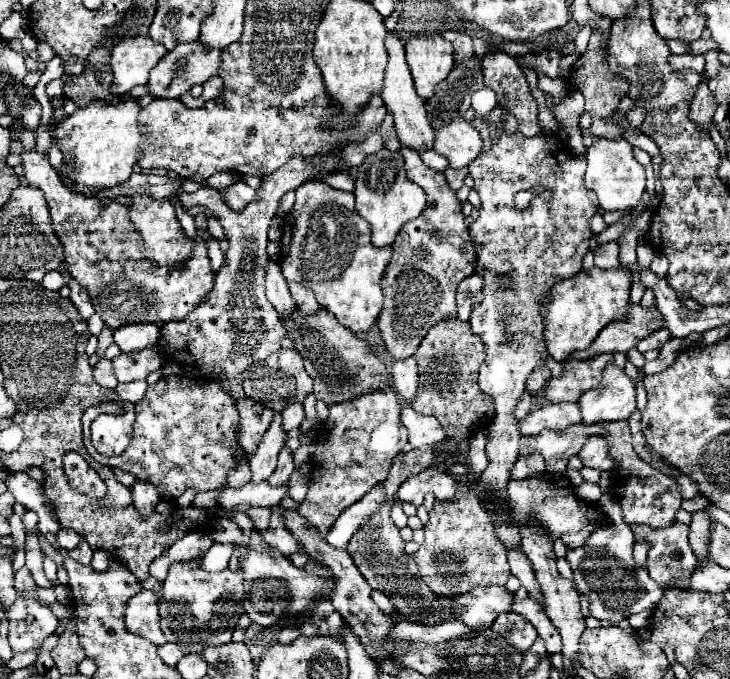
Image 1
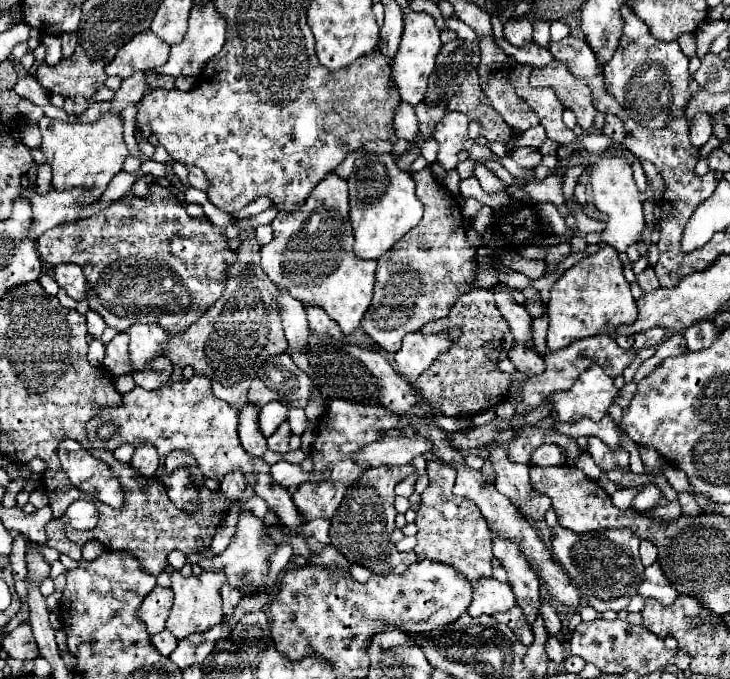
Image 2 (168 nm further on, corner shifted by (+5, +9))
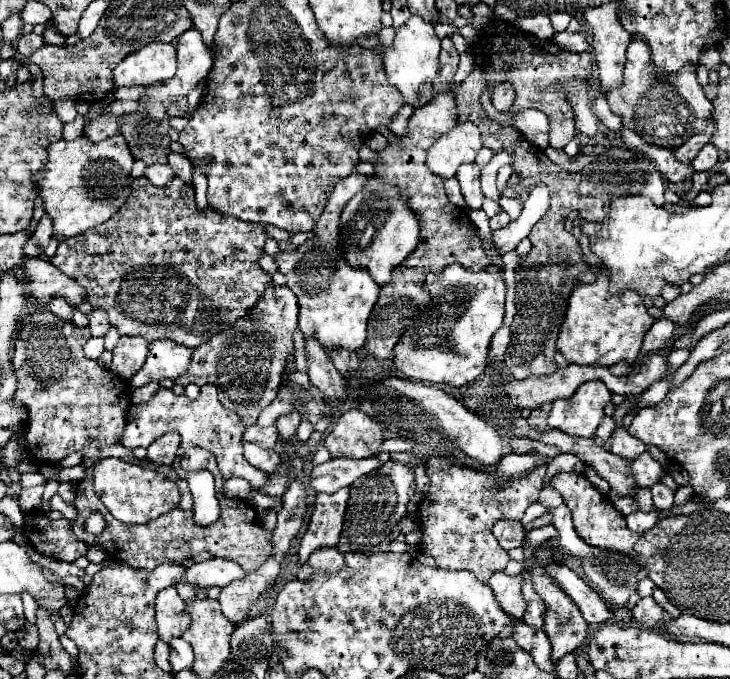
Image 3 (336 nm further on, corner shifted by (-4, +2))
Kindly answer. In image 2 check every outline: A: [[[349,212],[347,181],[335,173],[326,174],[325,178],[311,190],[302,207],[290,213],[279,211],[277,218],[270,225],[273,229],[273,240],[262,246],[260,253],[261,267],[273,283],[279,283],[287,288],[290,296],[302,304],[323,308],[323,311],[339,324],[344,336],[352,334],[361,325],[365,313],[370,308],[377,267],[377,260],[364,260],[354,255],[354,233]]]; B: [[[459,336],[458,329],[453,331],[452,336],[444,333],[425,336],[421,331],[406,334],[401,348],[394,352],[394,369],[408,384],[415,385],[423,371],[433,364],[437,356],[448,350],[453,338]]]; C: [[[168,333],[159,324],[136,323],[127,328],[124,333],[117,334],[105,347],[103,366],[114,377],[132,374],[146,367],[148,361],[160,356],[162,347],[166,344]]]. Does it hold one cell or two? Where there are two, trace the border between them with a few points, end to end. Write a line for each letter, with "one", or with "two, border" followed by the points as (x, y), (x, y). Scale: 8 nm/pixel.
A: one
B: one
C: two, border (125, 333), (128, 340), (127, 352), (134, 370)

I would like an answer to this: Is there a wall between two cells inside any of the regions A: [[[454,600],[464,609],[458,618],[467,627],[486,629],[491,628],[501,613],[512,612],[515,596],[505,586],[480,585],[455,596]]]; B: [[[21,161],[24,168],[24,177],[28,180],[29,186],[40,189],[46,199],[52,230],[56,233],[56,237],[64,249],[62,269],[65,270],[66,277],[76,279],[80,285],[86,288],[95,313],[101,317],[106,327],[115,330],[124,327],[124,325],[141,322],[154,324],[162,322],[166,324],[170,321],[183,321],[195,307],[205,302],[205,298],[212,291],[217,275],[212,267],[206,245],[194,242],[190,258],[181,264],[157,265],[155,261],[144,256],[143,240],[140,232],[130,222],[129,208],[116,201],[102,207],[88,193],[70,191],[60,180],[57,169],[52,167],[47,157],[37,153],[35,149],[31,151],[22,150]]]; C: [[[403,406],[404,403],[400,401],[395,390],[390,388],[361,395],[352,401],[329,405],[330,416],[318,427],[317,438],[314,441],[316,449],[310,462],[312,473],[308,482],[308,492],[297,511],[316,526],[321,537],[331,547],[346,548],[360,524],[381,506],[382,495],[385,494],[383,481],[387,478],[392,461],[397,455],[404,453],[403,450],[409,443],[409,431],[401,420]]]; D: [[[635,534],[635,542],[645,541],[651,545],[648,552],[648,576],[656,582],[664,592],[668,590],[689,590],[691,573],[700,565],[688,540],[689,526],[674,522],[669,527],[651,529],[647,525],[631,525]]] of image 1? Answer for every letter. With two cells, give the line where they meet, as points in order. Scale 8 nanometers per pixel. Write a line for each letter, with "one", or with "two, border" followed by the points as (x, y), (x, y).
A: one
B: one
C: two, border (382, 483), (376, 484), (356, 502), (350, 504), (328, 527), (324, 537)
D: one

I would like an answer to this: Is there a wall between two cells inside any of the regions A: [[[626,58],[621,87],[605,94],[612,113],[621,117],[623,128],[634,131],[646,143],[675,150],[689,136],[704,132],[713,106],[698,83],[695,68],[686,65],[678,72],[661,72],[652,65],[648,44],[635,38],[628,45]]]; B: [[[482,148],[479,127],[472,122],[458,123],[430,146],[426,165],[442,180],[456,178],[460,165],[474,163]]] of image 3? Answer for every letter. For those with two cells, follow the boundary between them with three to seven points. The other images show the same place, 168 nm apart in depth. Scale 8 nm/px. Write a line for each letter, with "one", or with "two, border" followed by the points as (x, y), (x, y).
A: one
B: one

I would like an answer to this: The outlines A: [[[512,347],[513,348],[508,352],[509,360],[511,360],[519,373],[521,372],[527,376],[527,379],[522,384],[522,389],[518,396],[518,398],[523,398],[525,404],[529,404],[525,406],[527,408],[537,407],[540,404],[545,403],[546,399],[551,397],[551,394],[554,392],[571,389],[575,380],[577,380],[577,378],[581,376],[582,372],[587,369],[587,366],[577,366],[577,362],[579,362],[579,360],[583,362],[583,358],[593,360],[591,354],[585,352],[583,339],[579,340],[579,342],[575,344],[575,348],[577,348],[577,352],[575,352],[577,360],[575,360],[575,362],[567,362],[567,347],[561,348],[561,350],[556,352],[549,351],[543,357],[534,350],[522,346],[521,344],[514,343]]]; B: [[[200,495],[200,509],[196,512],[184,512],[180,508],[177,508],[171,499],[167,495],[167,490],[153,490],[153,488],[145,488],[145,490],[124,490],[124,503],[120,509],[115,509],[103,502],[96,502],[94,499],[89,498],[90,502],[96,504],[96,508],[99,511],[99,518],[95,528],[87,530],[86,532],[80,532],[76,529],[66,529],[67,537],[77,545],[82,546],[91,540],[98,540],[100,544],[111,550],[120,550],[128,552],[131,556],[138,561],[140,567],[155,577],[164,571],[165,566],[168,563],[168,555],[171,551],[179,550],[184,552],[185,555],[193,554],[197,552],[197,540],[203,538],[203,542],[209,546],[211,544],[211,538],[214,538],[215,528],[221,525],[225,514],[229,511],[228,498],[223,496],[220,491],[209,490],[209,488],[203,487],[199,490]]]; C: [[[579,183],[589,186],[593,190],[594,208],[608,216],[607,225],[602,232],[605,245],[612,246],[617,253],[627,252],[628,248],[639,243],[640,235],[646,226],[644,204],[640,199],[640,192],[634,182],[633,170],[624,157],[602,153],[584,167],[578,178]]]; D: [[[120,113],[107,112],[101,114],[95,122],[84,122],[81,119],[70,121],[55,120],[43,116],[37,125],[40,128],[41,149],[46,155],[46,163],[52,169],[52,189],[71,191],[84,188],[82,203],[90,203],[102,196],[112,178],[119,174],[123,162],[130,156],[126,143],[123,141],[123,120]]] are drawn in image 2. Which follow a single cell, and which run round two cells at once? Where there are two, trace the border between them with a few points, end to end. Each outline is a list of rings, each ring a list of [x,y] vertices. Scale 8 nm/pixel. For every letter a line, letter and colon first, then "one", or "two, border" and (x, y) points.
A: two, border (543, 356), (543, 371), (527, 377)
B: one
C: one
D: one

